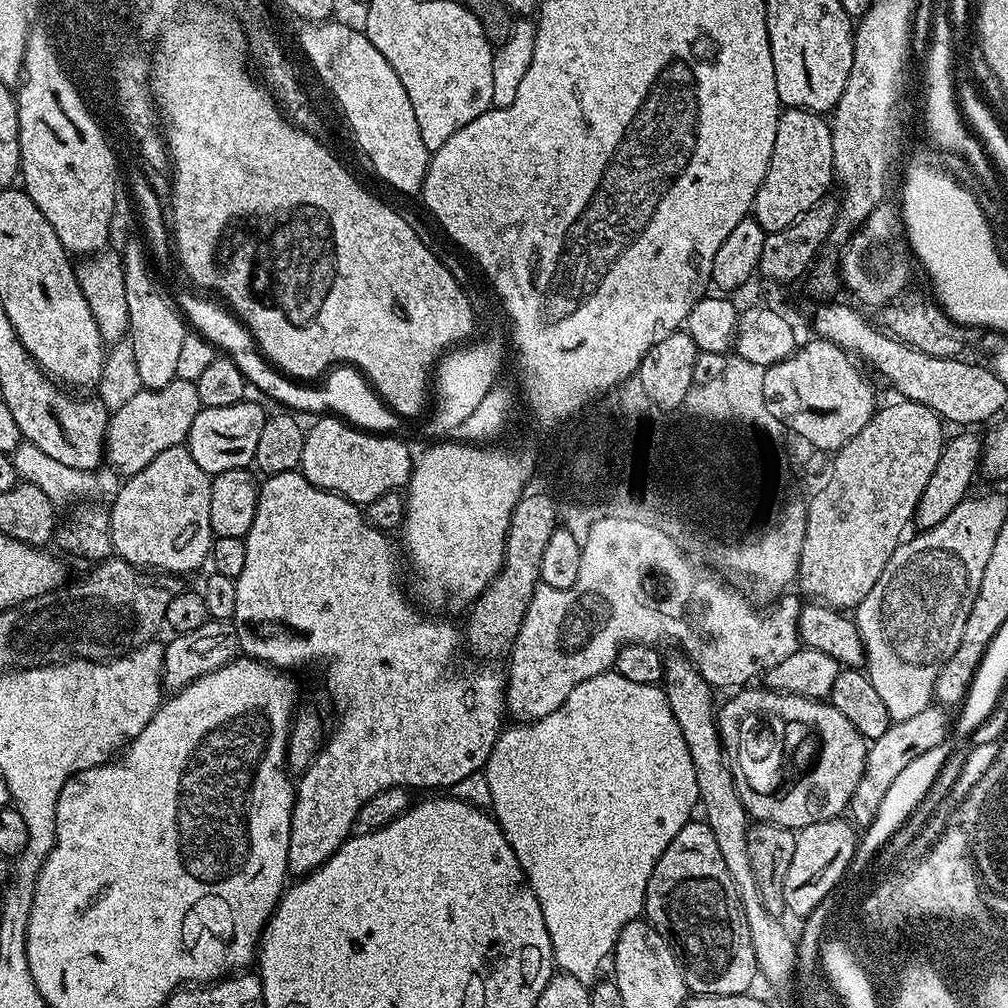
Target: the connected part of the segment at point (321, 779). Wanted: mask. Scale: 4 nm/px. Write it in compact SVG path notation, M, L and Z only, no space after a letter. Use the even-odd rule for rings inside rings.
M299 470L264 476L259 490L254 522L250 522L248 535L243 539L246 546L246 566L242 566L242 574L235 579L238 603L234 605L236 611L234 627L239 651L245 657L263 660L264 663L281 670L293 670L292 668L300 668L303 664L324 664L324 688L328 691L337 714L340 715L340 721L334 724L320 753L313 758L312 765L299 777L294 788L296 801L292 804L290 818L288 871L293 877L299 878L324 865L344 845L345 840L353 835L354 825L359 821L362 806L366 806L366 802L370 802L374 794L382 794L382 790L391 788L452 790L455 784L470 779L475 772L477 775L490 758L490 750L505 727L506 676L501 669L499 672L496 666L488 662L472 662L476 664L466 665L464 672L456 668L456 655L459 654L460 648L462 652L461 633L450 621L423 616L419 612L421 609L415 603L408 604L407 598L404 597L404 588L400 585L400 576L396 573L396 552L388 541L391 539L368 524L364 519L361 505L352 504L345 496L314 486Z

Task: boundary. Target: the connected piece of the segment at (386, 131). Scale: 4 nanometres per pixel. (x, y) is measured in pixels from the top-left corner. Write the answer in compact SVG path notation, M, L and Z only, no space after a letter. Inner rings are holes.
M308 22L300 32L300 48L308 55L314 71L320 80L332 91L334 99L340 103L348 124L352 127L352 136L356 144L368 155L372 168L392 188L400 192L419 193L424 187L424 179L428 173L430 153L426 142L422 142L422 133L418 131L418 118L414 118L414 106L410 106L410 98L406 98L406 90L402 82L398 82L398 74L394 74L394 66L378 54L370 38L364 35L359 27L351 28L348 24L332 24L333 22Z

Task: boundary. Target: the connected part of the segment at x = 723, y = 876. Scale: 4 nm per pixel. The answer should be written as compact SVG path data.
M690 822L686 826L682 826L682 830L678 830L678 834L674 834L674 842L670 842L670 846L662 854L662 858L658 858L658 862L654 866L654 874L650 874L650 882L646 886L643 915L649 924L659 926L666 933L684 969L684 980L688 983L689 993L697 996L742 996L751 989L748 987L755 980L758 980L754 942L750 940L750 926L746 924L746 914L740 905L734 882L730 878L730 870L726 870L726 862L722 859L722 853L718 850L718 841L714 839L714 830L710 830L708 824Z

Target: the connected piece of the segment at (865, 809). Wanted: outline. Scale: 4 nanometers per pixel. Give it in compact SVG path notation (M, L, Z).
M930 706L926 710L920 711L919 714L914 714L914 718L892 722L880 738L871 741L866 770L860 779L858 790L854 790L852 795L850 820L853 825L874 825L876 815L879 814L879 807L882 805L882 800L886 798L886 794L889 793L894 778L897 778L898 774L920 754L926 753L926 750L931 750L934 746L949 739L950 716L948 720L948 716L944 712L947 711L943 707Z

